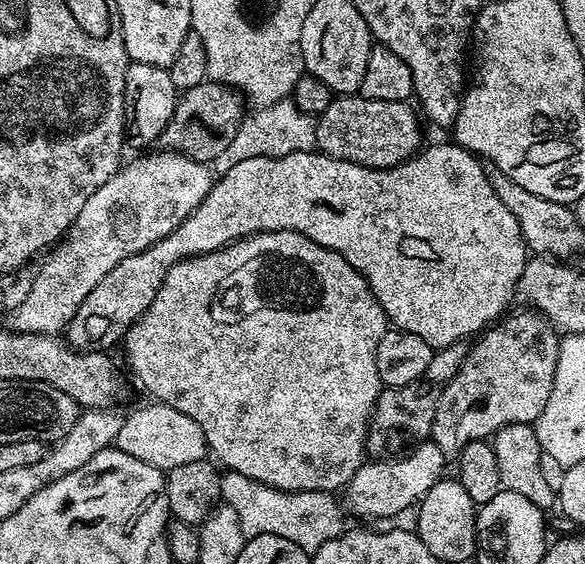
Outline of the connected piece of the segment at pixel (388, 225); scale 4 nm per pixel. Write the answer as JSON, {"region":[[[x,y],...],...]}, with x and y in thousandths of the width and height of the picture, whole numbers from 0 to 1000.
{"region":[[[781,254],[732,261],[728,257],[706,278],[696,280],[694,285],[687,285],[667,300],[615,294],[607,287],[564,280],[559,273],[545,268],[494,271],[477,278],[439,278],[407,289],[403,296],[378,309],[361,326],[356,346],[349,346],[342,367],[335,367],[335,374],[328,374],[328,381],[321,381],[321,388],[315,388],[315,395],[308,395],[308,402],[301,402],[292,413],[280,417],[280,424],[260,431],[251,441],[232,452],[219,452],[219,459],[205,459],[205,466],[198,466],[198,473],[191,473],[191,480],[185,480],[185,488],[178,488],[178,495],[171,495],[171,502],[164,502],[164,509],[157,509],[157,516],[150,516],[144,537],[137,537],[130,559],[113,576],[109,603],[115,613],[137,626],[193,621],[193,612],[200,605],[203,610],[214,599],[219,585],[234,573],[260,537],[267,516],[277,507],[280,488],[299,466],[311,463],[316,456],[340,456],[350,449],[381,441],[386,434],[393,434],[414,420],[431,418],[432,413],[470,413],[487,406],[516,413],[526,424],[547,431],[547,438],[574,445],[588,459],[595,459],[598,472],[624,495],[636,523],[660,553],[662,571],[675,583],[689,583],[704,594],[718,594],[718,601],[725,601],[725,608],[732,608],[744,622],[795,606],[798,603],[795,598],[805,596],[803,599],[809,599],[812,594],[822,592],[839,573],[850,571],[867,553],[865,539],[872,532],[875,535],[880,532],[885,498],[892,491],[903,461],[899,426],[892,420],[889,395],[882,395],[882,381],[875,381],[875,374],[868,374],[868,367],[862,367],[862,360],[855,360],[855,346],[848,346],[848,339],[841,339],[841,324],[834,324],[834,310],[826,287],[802,264],[795,264],[791,257]]]}

